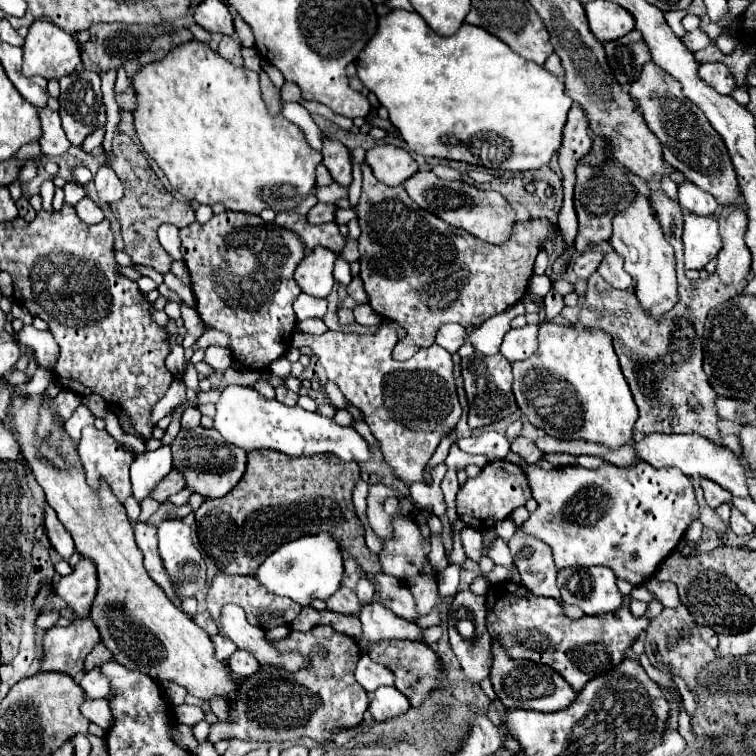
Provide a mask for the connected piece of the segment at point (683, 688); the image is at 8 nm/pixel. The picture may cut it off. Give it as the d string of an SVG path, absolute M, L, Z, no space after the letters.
M672 675L672 680L674 681L674 683L676 684L681 693L684 706L687 712L689 713L690 716L692 716L696 711L696 702L693 694L690 692L686 683L681 677Z

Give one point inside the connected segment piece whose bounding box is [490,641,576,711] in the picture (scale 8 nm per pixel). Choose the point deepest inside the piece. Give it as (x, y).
(519, 684)

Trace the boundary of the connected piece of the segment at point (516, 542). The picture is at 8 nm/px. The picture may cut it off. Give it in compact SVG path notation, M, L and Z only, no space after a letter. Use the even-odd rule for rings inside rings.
M516 531L508 545L514 563L518 565L522 585L528 587L528 591L542 597L554 597L556 601L562 602L565 614L571 619L584 616L579 607L567 605L562 601L560 591L556 587L556 567L552 559L552 549L544 541L524 531Z

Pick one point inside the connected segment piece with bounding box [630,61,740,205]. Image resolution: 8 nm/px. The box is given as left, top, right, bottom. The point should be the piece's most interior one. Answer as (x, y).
(690, 145)

